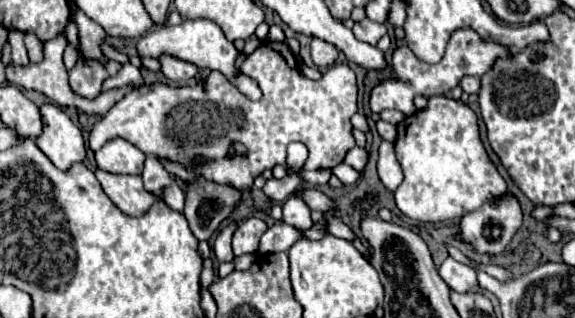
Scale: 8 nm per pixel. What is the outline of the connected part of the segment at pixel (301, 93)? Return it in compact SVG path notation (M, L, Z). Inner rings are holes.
M262 42L240 66L240 70L252 78L256 78L262 98L258 102L248 100L242 92L238 92L220 72L210 72L206 80L200 80L196 86L168 86L168 84L144 84L130 94L126 94L112 110L94 124L88 144L92 150L102 148L106 142L114 138L124 138L142 150L146 156L156 156L160 160L170 160L186 166L194 174L204 174L210 182L220 182L222 186L236 186L236 190L250 190L256 176L264 170L272 170L276 164L288 168L286 164L286 148L290 142L302 142L308 148L308 158L302 164L302 172L306 170L320 170L320 168L334 168L340 164L350 148L356 146L352 136L350 118L356 112L356 96L358 86L354 82L356 74L348 68L348 64L332 66L324 72L322 80L314 82L308 80L298 64L294 54L284 42ZM234 144L242 144L246 148L246 156L240 156L234 150Z

